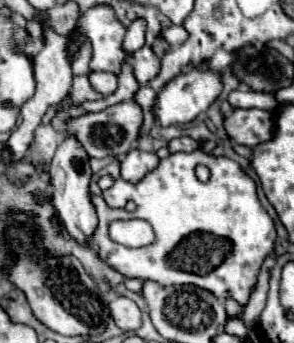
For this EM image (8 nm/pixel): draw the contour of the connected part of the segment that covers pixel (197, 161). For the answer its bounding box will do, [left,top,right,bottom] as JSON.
[90,149,276,307]

